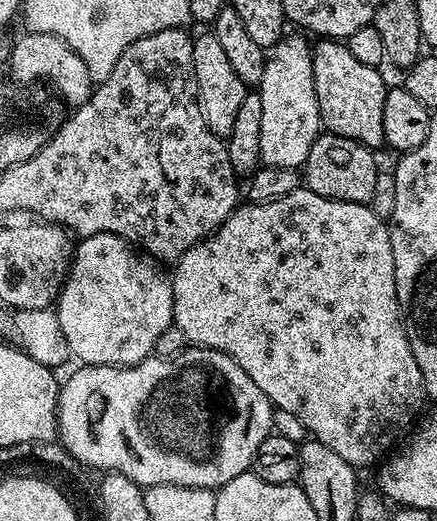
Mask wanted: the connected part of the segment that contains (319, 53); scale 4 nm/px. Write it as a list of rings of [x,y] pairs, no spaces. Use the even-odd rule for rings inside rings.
[[[322,40],[312,50],[312,80],[316,88],[316,104],[320,108],[323,127],[336,136],[344,136],[348,140],[356,140],[371,148],[381,147],[386,141],[384,136],[384,96],[388,83],[382,79],[382,70],[376,66],[360,64],[352,52],[348,52],[345,41]]]

